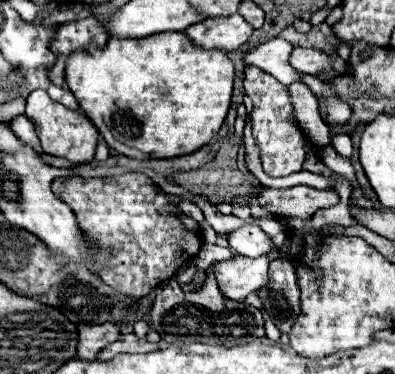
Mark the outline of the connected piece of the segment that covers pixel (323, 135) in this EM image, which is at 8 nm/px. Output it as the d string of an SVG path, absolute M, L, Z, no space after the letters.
M300 82L290 84L288 90L290 90L294 110L296 110L296 118L298 118L300 126L304 128L304 132L310 136L310 140L316 146L330 144L330 128L322 122L322 118L318 114L318 102L316 102L314 94Z

